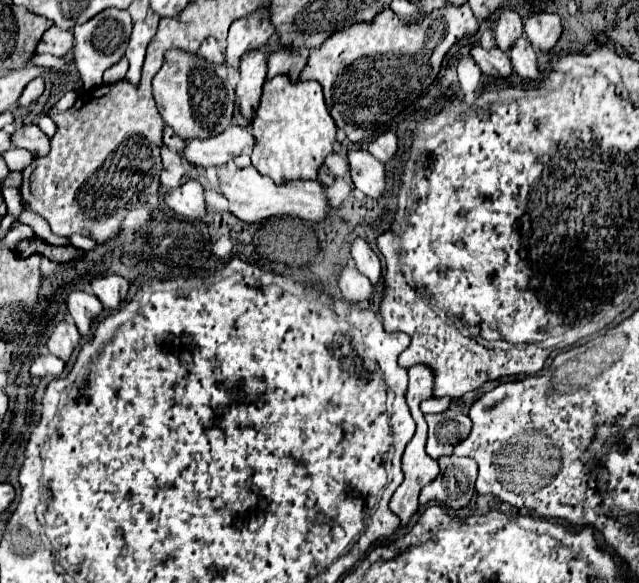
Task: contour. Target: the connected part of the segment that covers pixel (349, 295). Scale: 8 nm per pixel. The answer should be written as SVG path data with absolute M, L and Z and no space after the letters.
M344 268L338 284L340 284L342 296L346 302L358 304L358 302L364 302L372 296L372 284L356 268Z

